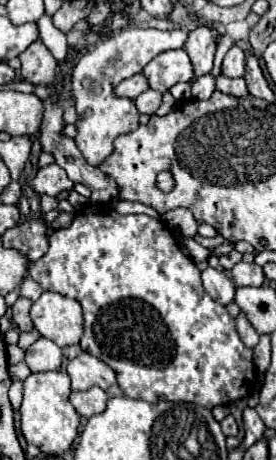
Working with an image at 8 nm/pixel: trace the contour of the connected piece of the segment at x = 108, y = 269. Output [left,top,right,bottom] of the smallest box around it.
[29,205,257,409]

